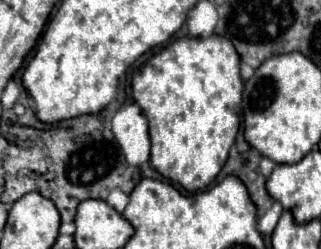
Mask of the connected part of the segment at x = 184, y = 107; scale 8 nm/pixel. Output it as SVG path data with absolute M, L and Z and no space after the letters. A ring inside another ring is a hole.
M194 36L178 38L160 52L156 52L144 66L132 76L132 96L150 122L152 140L152 166L164 176L182 184L188 192L206 188L222 170L228 152L236 140L240 128L240 98L242 98L240 56L232 42L224 36L208 36L208 40L196 40Z

